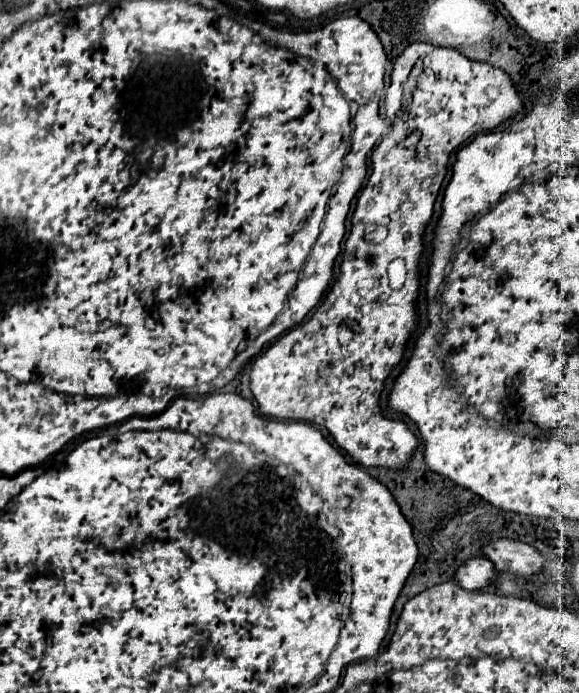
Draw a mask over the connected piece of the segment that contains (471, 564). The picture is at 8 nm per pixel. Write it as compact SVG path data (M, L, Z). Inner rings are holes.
M471 558L455 574L455 582L465 590L477 592L497 580L497 570L489 558Z

